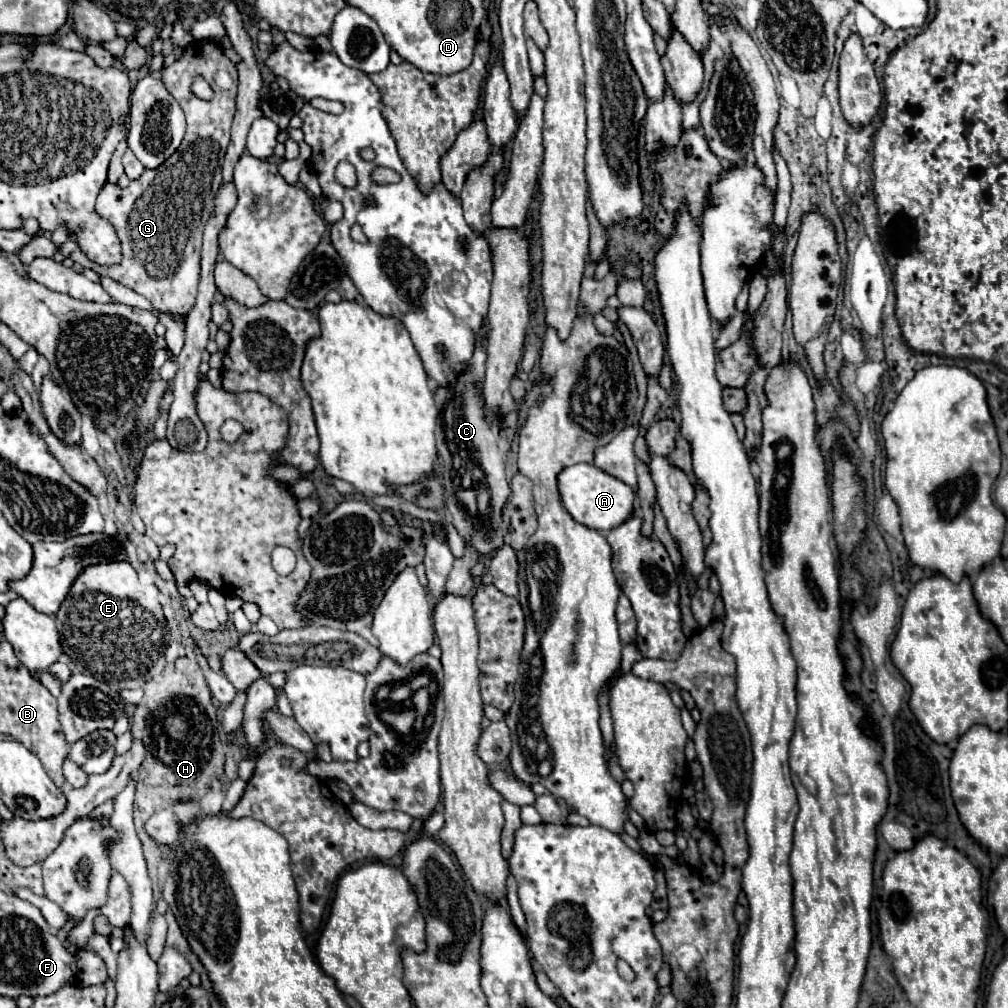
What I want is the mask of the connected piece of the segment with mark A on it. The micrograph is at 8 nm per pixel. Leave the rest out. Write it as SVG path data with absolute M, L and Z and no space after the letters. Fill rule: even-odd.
M577 463L571 467L565 467L557 475L557 487L561 495L561 503L565 511L581 525L597 531L609 531L615 525L623 523L631 511L633 511L633 501L635 493L631 487L627 487L623 481L607 475L605 471L599 471L597 467L589 463Z

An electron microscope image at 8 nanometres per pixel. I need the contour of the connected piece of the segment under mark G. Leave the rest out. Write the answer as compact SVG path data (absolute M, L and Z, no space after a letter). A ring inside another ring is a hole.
M197 41L185 49L179 61L163 71L163 83L179 101L187 119L187 131L179 151L175 151L163 167L143 171L143 175L137 181L131 181L125 189L107 183L95 201L95 213L113 225L121 241L121 261L115 267L93 263L71 237L61 245L61 253L63 257L71 257L75 263L91 267L99 275L107 275L137 291L159 311L185 319L195 305L197 295L203 227L209 221L213 199L221 187L221 165L231 139L231 121L235 115L237 71L235 63L223 57L219 45ZM215 71L229 71L233 79L233 87L229 91L221 89L213 81ZM195 77L203 77L211 85L213 99L199 103L191 93Z

